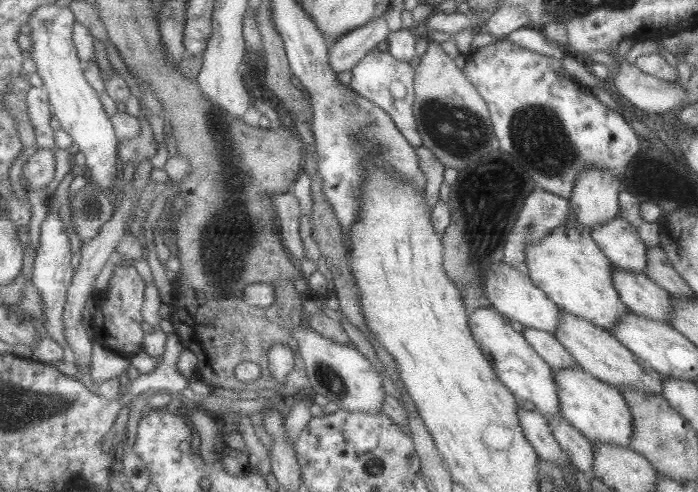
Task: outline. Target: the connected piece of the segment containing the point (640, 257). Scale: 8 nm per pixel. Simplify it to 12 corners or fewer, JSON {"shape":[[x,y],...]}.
{"shape":[[621,215],[590,229],[614,267],[646,273],[647,246]]}

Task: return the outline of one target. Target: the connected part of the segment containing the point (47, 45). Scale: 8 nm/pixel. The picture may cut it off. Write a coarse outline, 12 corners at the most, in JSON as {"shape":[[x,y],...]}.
{"shape":[[41,7],[30,52],[90,181],[115,194],[120,137],[86,78],[72,8]]}

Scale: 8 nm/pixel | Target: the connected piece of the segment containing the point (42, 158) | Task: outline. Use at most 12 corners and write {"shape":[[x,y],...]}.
{"shape":[[40,148],[24,164],[30,190],[52,184],[56,151]]}

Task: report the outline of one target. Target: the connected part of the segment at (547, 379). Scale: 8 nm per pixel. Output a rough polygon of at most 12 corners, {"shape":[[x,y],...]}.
{"shape":[[499,311],[470,313],[476,342],[521,402],[562,416],[554,369]]}

